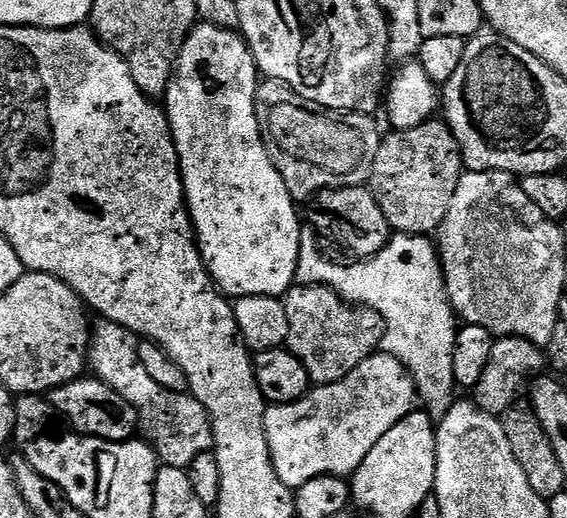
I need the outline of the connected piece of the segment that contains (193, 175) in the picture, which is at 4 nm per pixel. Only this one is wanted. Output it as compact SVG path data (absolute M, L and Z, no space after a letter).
M197 24L188 33L188 39L184 42L184 47L180 50L176 58L174 67L174 77L168 85L166 95L166 113L168 123L172 125L172 138L176 142L176 151L180 157L180 174L184 178L184 197L188 203L188 209L192 216L192 228L196 232L200 243L200 254L204 258L204 267L208 270L208 275L212 277L216 284L216 289L229 299L235 300L246 296L270 296L280 298L287 295L297 281L296 270L299 269L298 258L300 256L300 232L302 223L296 215L297 199L292 197L292 193L286 188L280 173L276 171L276 166L272 158L268 155L268 150L264 146L264 141L260 135L260 125L256 115L256 88L258 85L258 71L256 61L250 51L248 43L236 30L223 30L217 26L207 24Z

